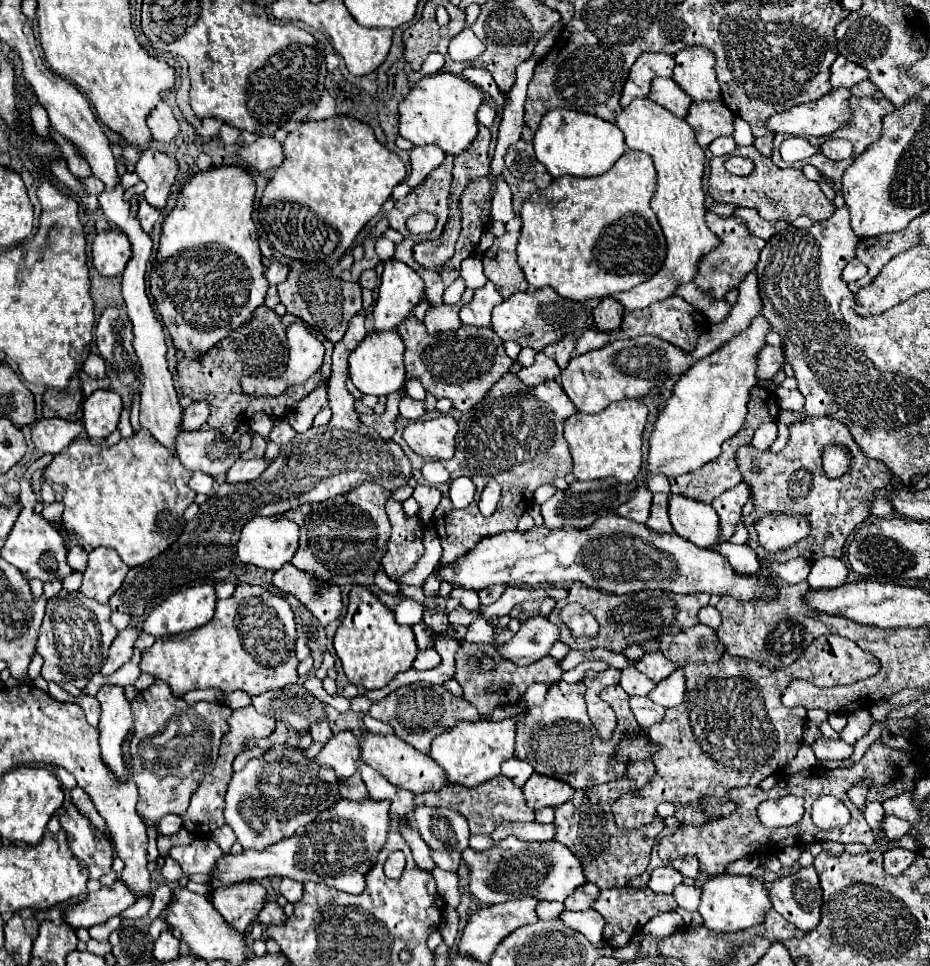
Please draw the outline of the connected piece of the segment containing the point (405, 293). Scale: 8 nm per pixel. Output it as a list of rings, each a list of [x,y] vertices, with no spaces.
[[[390,258],[384,262],[378,302],[374,306],[374,330],[394,330],[422,300],[424,282],[404,262]]]

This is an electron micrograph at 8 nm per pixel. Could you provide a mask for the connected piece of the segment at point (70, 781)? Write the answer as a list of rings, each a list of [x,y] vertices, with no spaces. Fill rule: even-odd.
[[[52,765],[50,766],[50,769],[54,774],[57,774],[56,776],[61,781],[61,784],[66,790],[71,790],[77,786],[75,778],[64,768],[57,765]]]

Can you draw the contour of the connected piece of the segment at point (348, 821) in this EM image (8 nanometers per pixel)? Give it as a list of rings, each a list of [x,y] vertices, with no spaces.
[[[338,800],[330,810],[324,810],[308,828],[300,828],[296,836],[272,844],[262,852],[242,850],[238,856],[226,854],[220,858],[210,888],[230,886],[238,882],[262,880],[262,878],[292,878],[298,882],[324,882],[330,888],[360,894],[364,890],[364,876],[378,858],[378,852],[386,844],[390,816],[388,800]]]

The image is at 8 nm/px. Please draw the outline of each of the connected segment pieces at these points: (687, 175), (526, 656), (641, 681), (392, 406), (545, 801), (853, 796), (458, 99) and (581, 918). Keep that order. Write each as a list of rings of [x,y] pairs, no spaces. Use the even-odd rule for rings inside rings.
[[[650,98],[632,100],[632,104],[628,104],[616,114],[614,124],[624,132],[626,146],[630,150],[646,152],[654,160],[658,172],[658,188],[650,200],[650,208],[658,216],[658,222],[668,242],[666,262],[660,268],[660,272],[644,284],[614,296],[614,300],[618,300],[624,306],[624,312],[634,312],[638,308],[646,308],[658,300],[672,296],[676,286],[694,280],[698,260],[718,246],[718,238],[708,230],[704,222],[704,150],[696,144],[692,126],[686,120],[672,116],[672,112],[658,106]]]
[[[534,616],[522,622],[514,638],[500,648],[500,654],[518,666],[528,666],[548,654],[554,642],[560,638],[560,628],[552,624],[546,616]]]
[[[634,666],[624,668],[622,670],[622,678],[620,678],[620,686],[630,694],[630,696],[646,696],[652,688],[654,682],[648,680],[642,672],[638,672]]]
[[[394,392],[394,394],[388,396],[388,400],[386,400],[386,410],[384,410],[384,414],[368,414],[368,416],[360,416],[360,420],[362,420],[366,426],[374,428],[384,440],[392,438],[392,436],[394,436],[394,430],[396,430],[396,418],[400,416],[398,404],[400,404],[402,398],[404,398],[404,392]]]
[[[534,772],[528,778],[522,790],[528,806],[534,810],[540,810],[544,806],[564,804],[574,794],[574,788],[570,788],[570,784],[564,784],[562,780],[556,780],[552,776],[544,776],[538,772]]]
[[[858,782],[858,784],[855,784],[854,788],[848,792],[850,800],[852,800],[858,808],[862,808],[862,812],[864,812],[864,806],[866,806],[866,794],[868,787],[869,786],[866,783]]]
[[[448,72],[424,76],[400,102],[400,136],[410,140],[414,146],[438,144],[446,154],[458,156],[476,140],[478,118],[476,112],[484,104],[480,88],[464,78]]]
[[[564,910],[560,914],[560,920],[574,928],[576,932],[584,934],[594,946],[602,946],[602,930],[604,930],[604,918],[596,910],[584,910],[584,912],[568,912]]]

